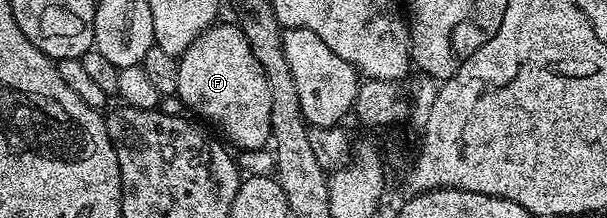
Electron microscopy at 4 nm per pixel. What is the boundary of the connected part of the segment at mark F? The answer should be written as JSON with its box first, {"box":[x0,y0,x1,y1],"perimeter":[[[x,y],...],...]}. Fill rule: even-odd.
{"box":[176,23,272,150],"perimeter":[[[215,23],[211,25],[200,36],[194,38],[194,42],[178,57],[178,92],[176,97],[177,100],[182,100],[192,112],[199,113],[203,117],[201,120],[207,126],[215,125],[223,133],[221,136],[235,150],[265,149],[272,141],[270,136],[272,90],[268,88],[264,67],[260,67],[256,55],[252,55],[252,47],[248,47],[248,39],[244,39],[244,31],[240,31],[237,24],[229,24]]]}

